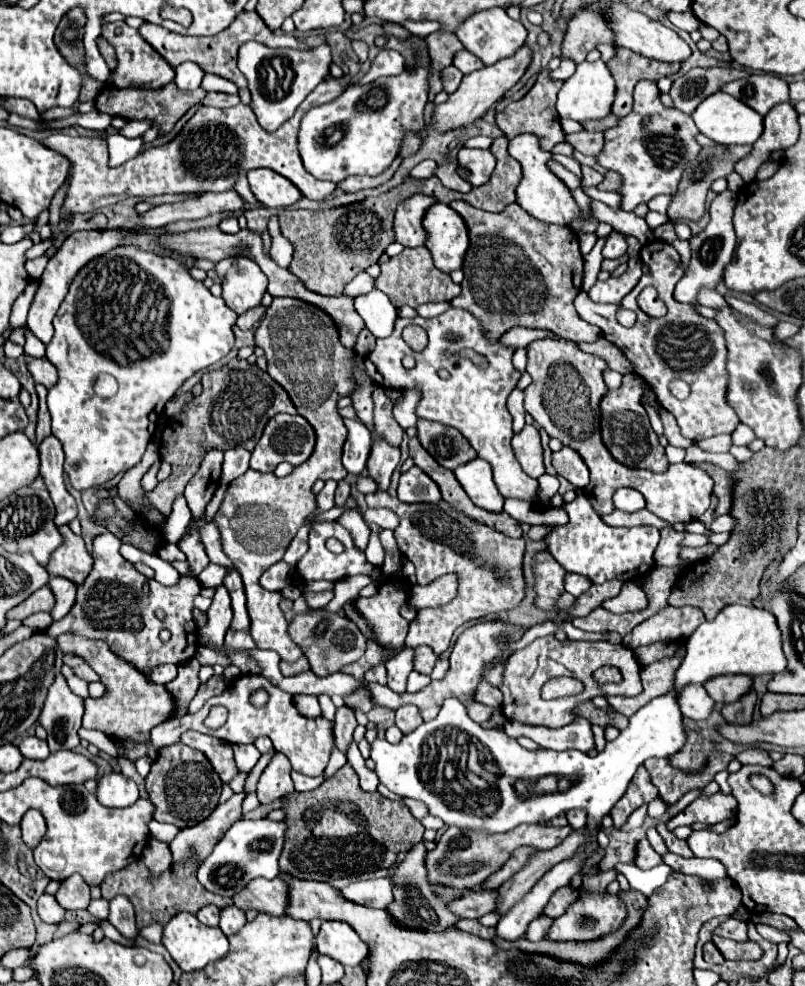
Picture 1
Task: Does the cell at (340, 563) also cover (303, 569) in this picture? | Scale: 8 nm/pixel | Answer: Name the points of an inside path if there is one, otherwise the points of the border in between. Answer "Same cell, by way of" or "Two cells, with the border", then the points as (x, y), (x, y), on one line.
Same cell, by way of (321, 567)

